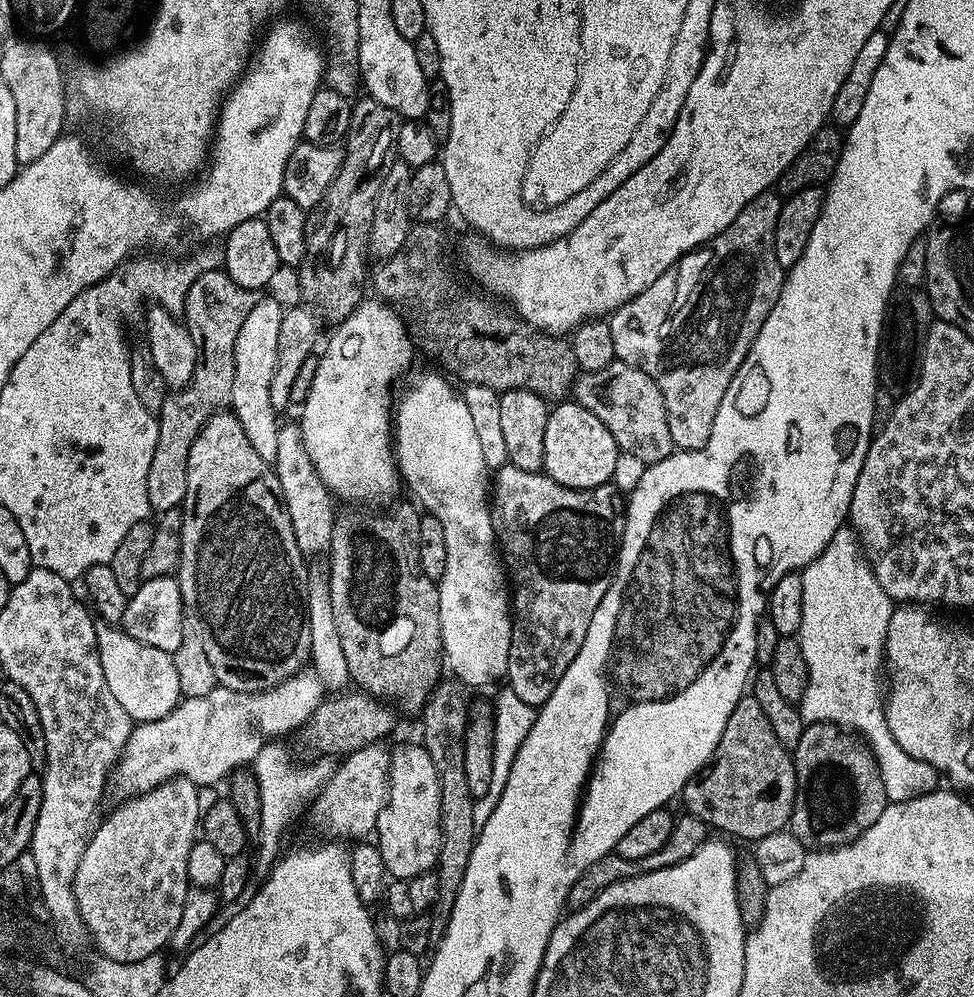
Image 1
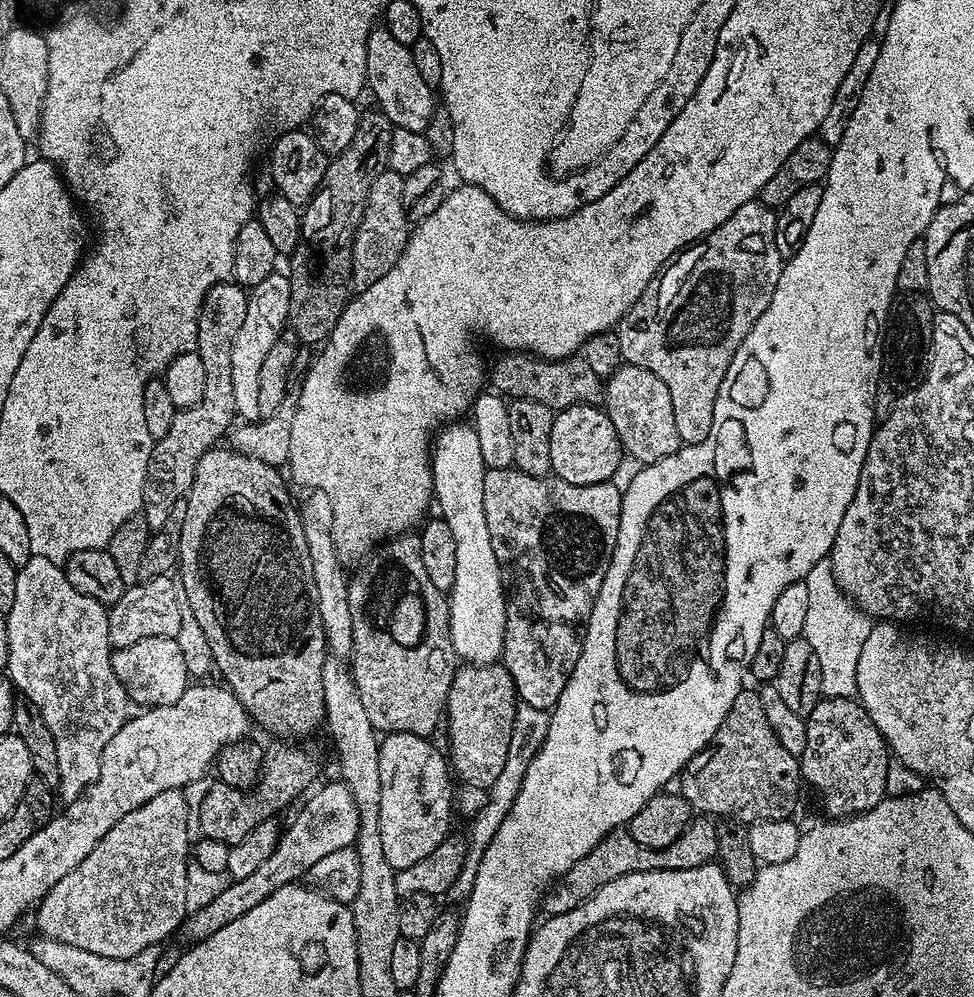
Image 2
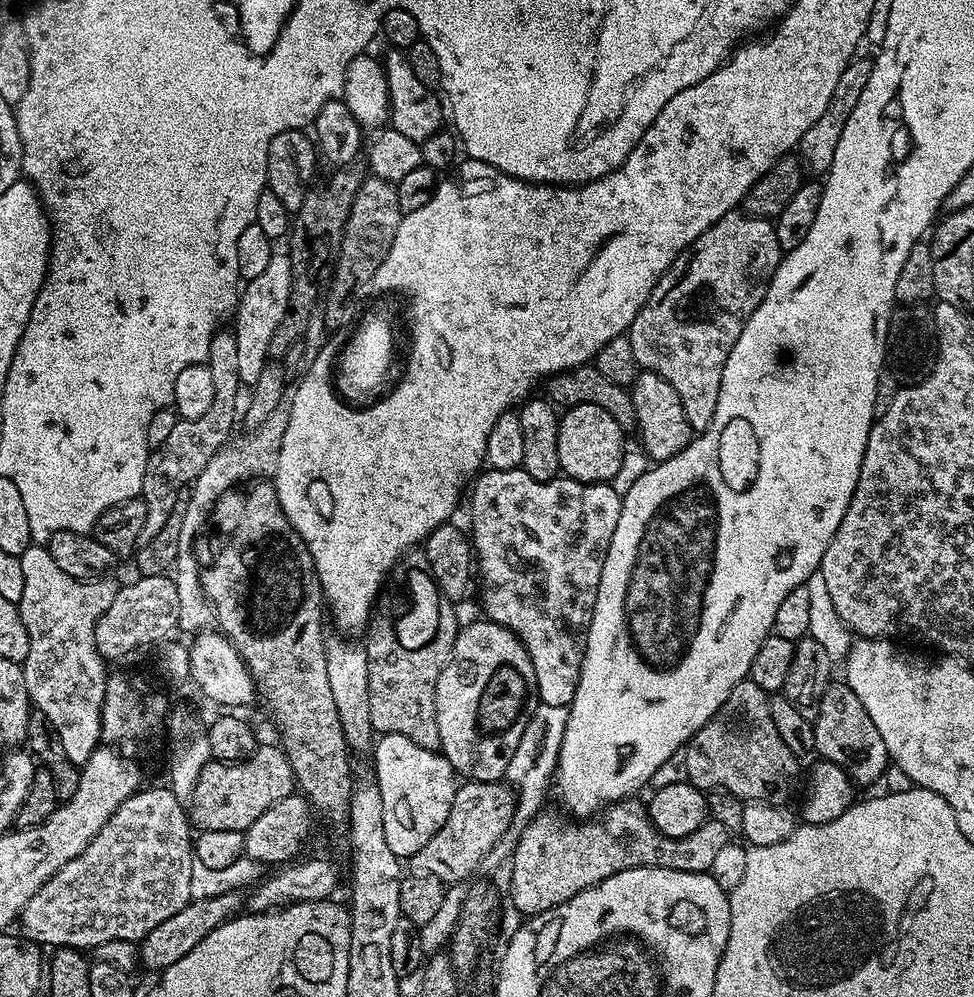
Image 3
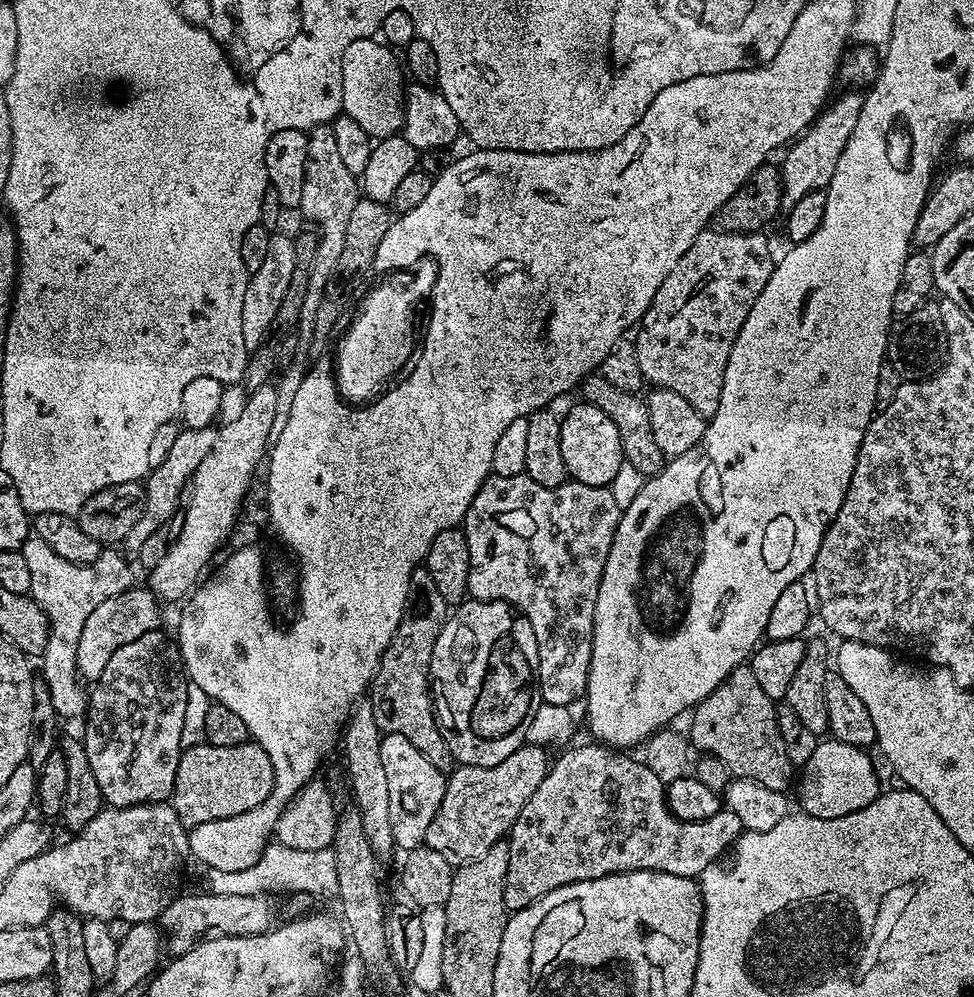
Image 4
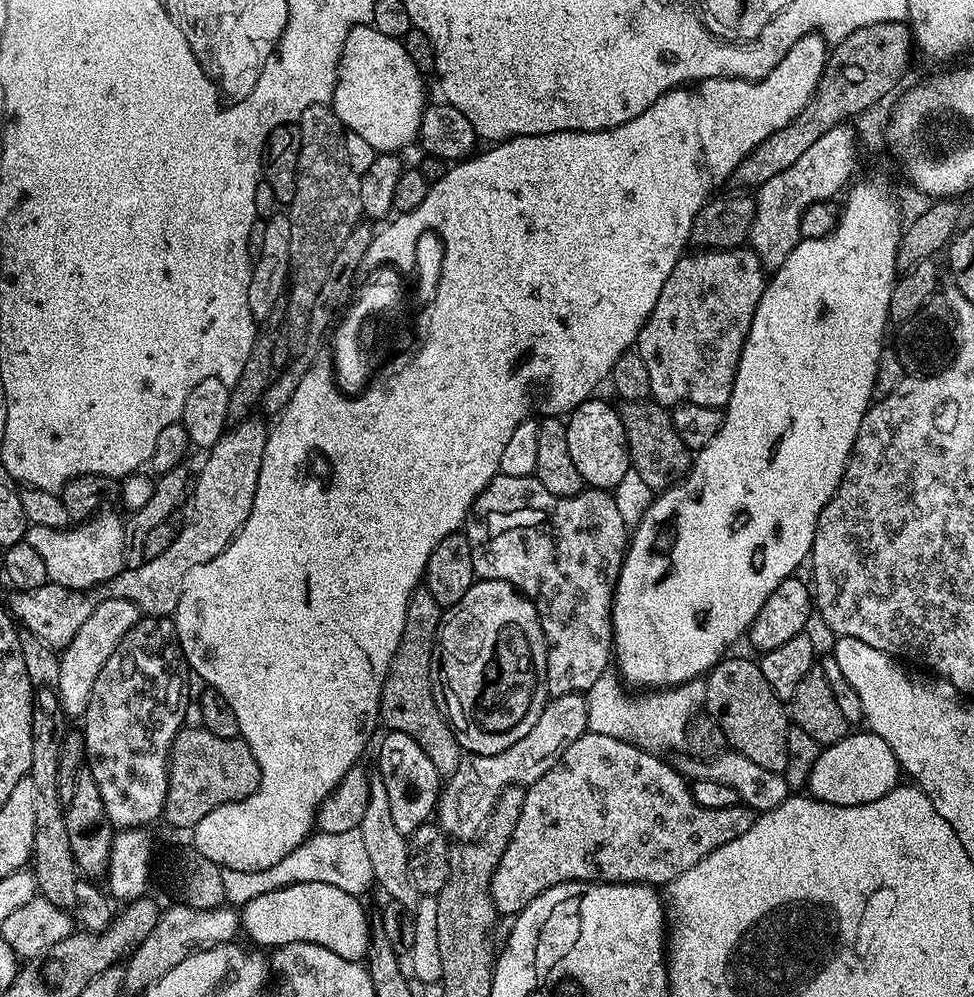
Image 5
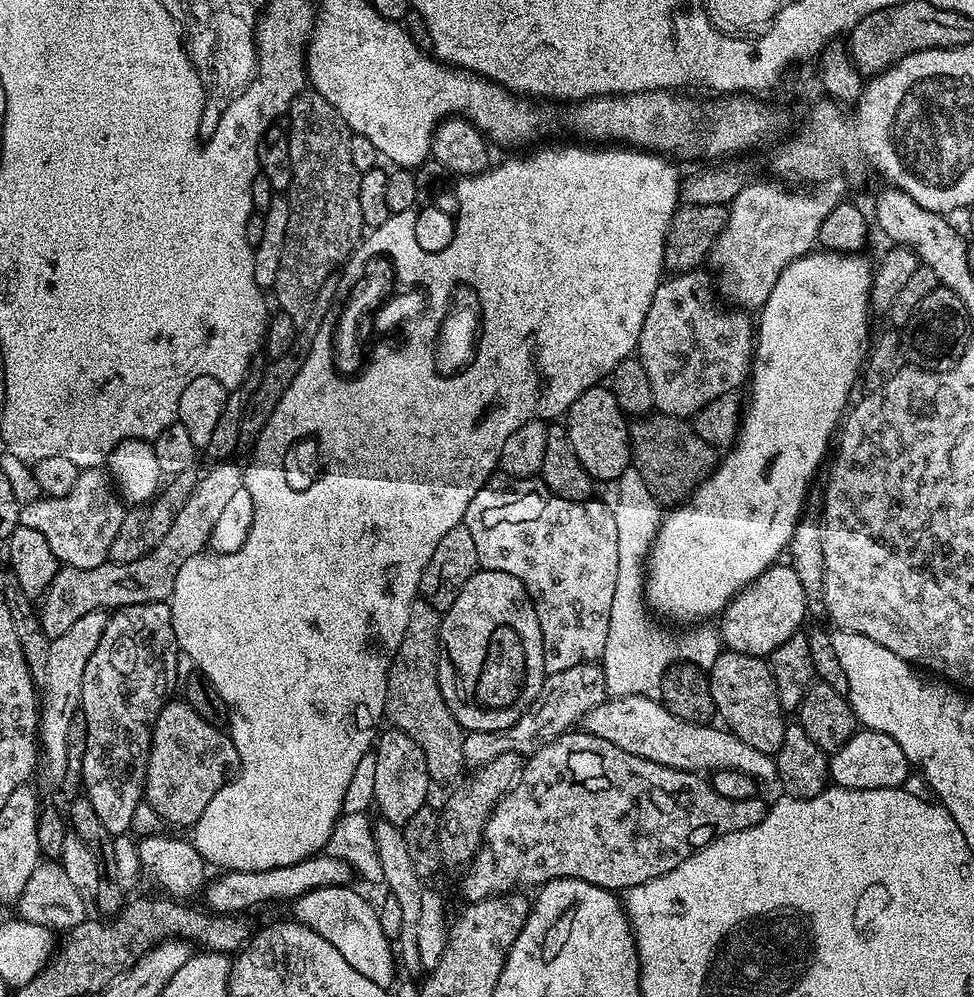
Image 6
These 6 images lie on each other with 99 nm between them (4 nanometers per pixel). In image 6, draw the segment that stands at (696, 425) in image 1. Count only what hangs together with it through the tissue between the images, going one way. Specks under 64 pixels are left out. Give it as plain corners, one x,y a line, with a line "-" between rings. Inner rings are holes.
704,270
661,279
650,310
646,310
638,345
657,413
692,418
727,392
745,387
754,359
754,320
747,311
728,311
732,312
720,312
712,301

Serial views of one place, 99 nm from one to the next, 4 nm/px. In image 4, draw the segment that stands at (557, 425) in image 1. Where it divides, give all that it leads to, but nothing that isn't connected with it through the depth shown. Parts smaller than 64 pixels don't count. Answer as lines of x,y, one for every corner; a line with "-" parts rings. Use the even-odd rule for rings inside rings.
577,402
560,421
562,430
562,459
566,462
569,477
586,486
609,487
619,467
625,462
622,438
618,426
598,410
598,406

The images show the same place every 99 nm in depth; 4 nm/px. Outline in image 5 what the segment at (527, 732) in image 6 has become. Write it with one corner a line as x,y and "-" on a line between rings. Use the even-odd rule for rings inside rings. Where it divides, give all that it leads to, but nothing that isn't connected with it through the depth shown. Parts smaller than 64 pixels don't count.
583,695
551,697
526,738
518,738
518,742
502,750
502,754
468,754
461,759
458,770
454,770
454,774
443,781
440,798
436,801
435,823
453,841
475,840
492,816
496,799
500,797
502,790
513,786
527,786
542,778
542,774
549,770
548,763
555,761
565,748
569,748
587,731
587,702

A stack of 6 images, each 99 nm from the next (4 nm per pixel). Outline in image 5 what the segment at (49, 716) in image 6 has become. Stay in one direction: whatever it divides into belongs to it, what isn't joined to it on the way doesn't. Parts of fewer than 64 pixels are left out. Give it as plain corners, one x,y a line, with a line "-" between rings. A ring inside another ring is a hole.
104,598
97,604
90,618
78,626
78,634
59,653
58,680
54,684
61,709
68,718
83,717
90,706
90,694
94,694
94,681
98,678
98,670
106,664
106,658
114,654
118,642
142,619
142,614
134,606
134,602
126,602
126,598

